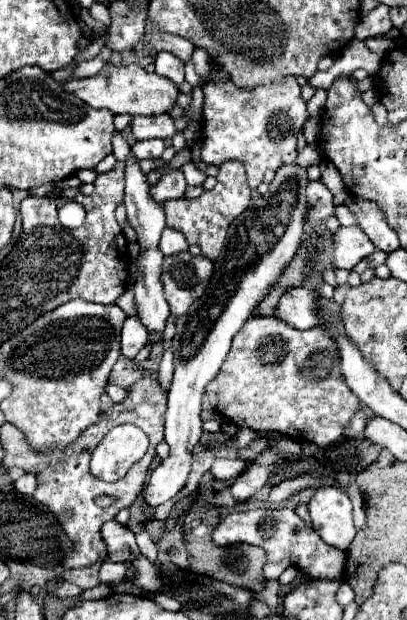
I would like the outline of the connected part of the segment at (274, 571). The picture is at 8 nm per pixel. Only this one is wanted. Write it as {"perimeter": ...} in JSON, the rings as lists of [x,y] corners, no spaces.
{"perimeter":[[[283,560],[283,562],[277,562],[277,564],[267,564],[267,566],[263,568],[263,576],[265,576],[265,580],[267,580],[267,582],[277,580],[277,578],[281,576],[281,572],[283,572],[287,566],[291,566],[289,560]]]}

